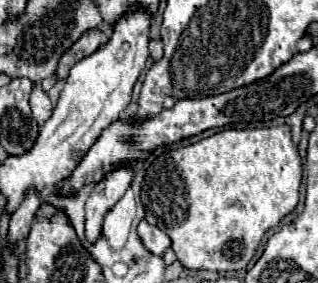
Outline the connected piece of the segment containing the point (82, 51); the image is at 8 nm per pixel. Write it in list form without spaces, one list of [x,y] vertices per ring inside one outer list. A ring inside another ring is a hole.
[[[101,28],[87,30],[87,32],[63,54],[63,58],[61,58],[61,62],[59,62],[59,68],[57,68],[59,80],[67,78],[69,70],[71,70],[81,58],[93,54],[93,50],[97,50],[97,46],[103,46],[107,40],[109,40],[109,36],[107,36],[105,30],[101,30]]]

